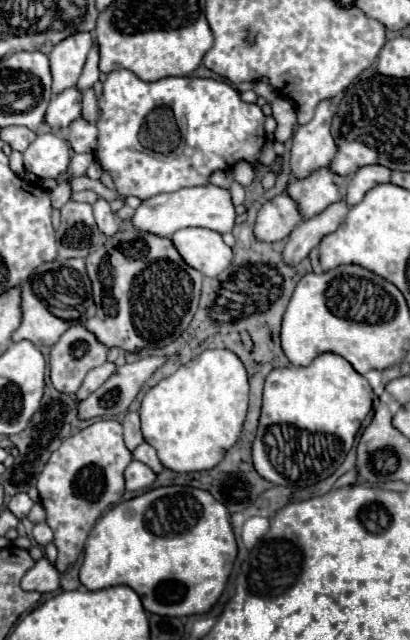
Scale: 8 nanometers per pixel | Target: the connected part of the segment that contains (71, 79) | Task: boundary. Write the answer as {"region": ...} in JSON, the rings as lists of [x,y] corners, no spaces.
{"region":[[[74,33],[52,49],[48,57],[52,67],[52,79],[54,79],[52,81],[54,95],[76,85],[90,47],[92,47],[90,33]]]}

